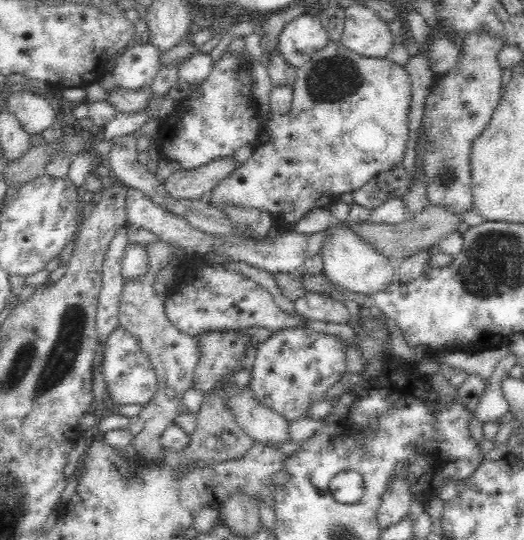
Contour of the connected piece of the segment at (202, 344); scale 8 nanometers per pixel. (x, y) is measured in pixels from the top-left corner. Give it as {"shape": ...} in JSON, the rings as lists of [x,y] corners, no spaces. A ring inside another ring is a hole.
{"shape":[[[235,330],[207,332],[207,334],[197,338],[199,338],[199,357],[201,357],[201,360],[197,363],[193,383],[195,383],[195,389],[201,391],[201,393],[213,391],[220,386],[220,383],[226,377],[233,375],[244,367],[248,368],[250,364],[248,361],[252,361],[252,359],[244,358],[244,351],[250,342],[250,338],[243,335],[242,332],[241,334],[236,334]]]}

